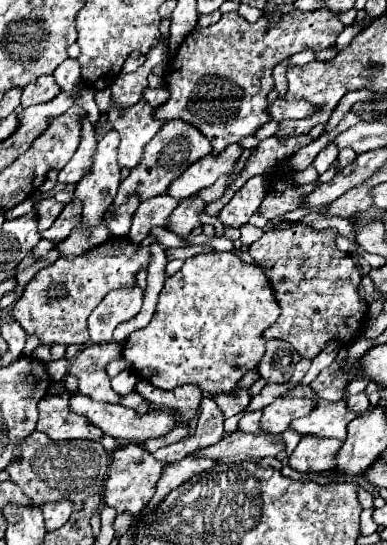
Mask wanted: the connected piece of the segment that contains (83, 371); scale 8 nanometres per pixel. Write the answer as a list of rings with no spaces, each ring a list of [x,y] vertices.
[[[106,343],[106,345],[88,345],[84,351],[80,351],[70,367],[68,375],[78,377],[78,391],[86,393],[94,401],[106,401],[106,403],[120,403],[122,395],[114,393],[110,387],[110,377],[104,371],[106,363],[120,357],[120,343]]]

